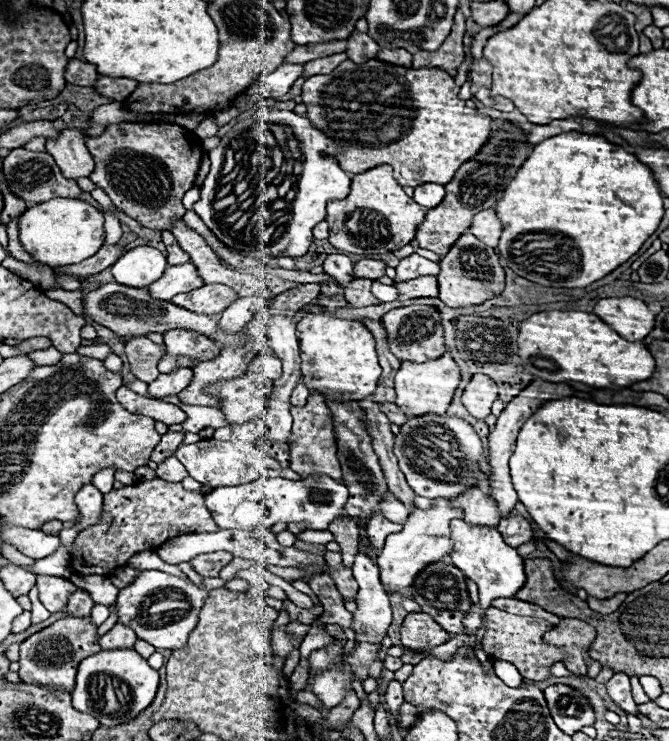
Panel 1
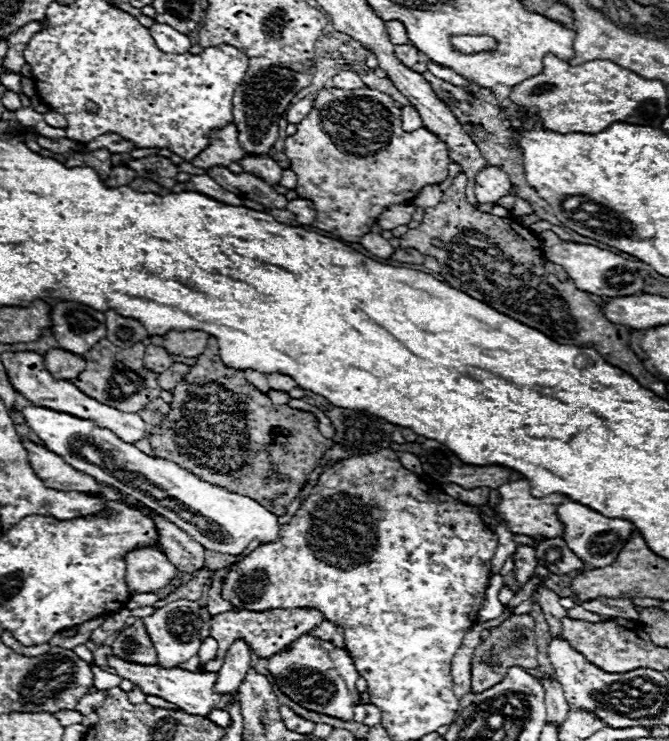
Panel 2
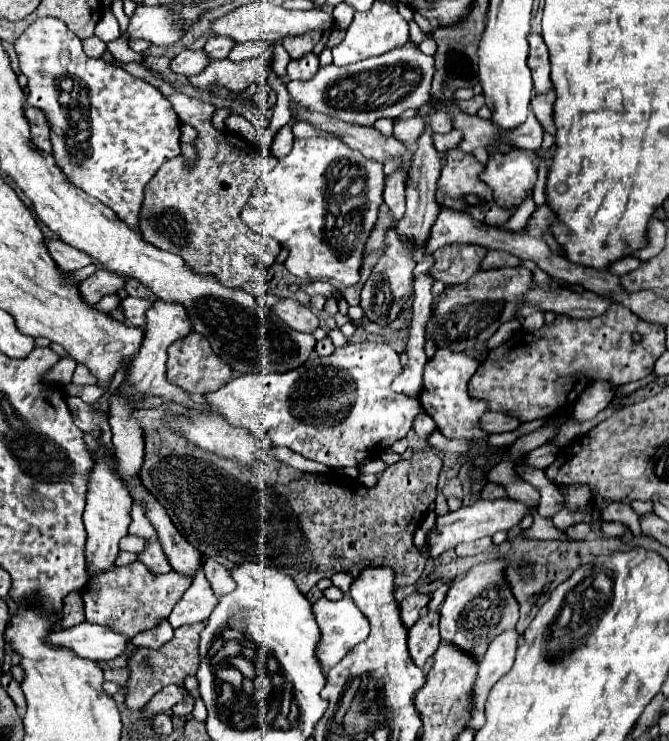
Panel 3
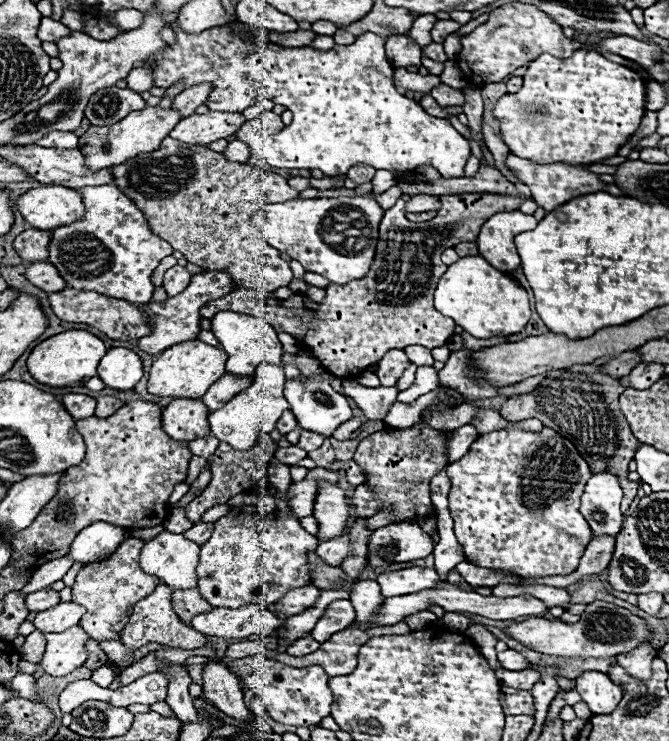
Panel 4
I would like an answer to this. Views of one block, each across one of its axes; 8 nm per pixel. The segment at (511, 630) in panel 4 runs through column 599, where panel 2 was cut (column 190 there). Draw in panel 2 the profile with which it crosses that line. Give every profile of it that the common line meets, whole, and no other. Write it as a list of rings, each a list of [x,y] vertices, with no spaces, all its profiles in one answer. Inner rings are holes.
[[[192,600],[170,602],[164,608],[158,608],[152,616],[144,618],[142,622],[146,626],[146,632],[156,648],[156,652],[158,652],[158,666],[174,668],[198,654],[202,618],[200,618],[200,606],[196,602],[192,602]]]

